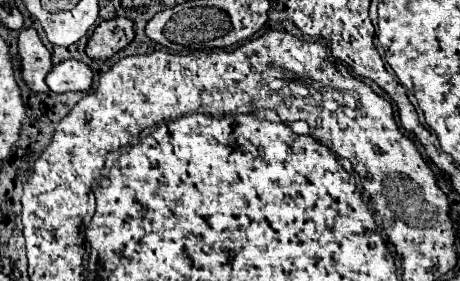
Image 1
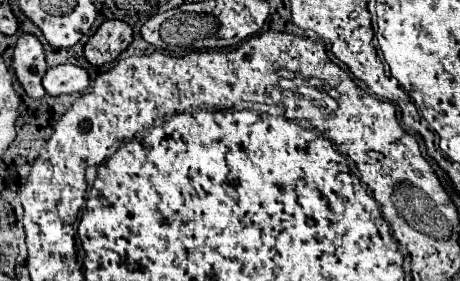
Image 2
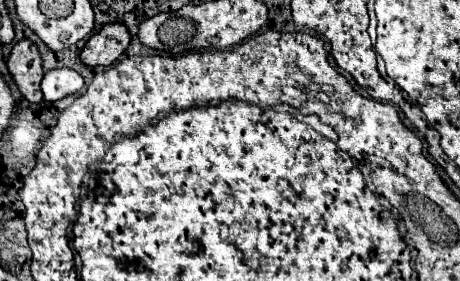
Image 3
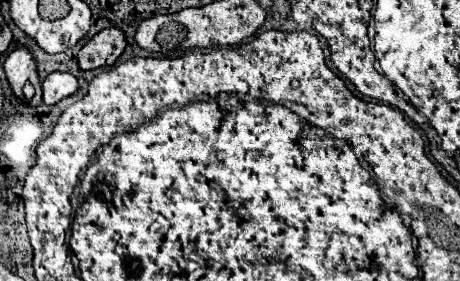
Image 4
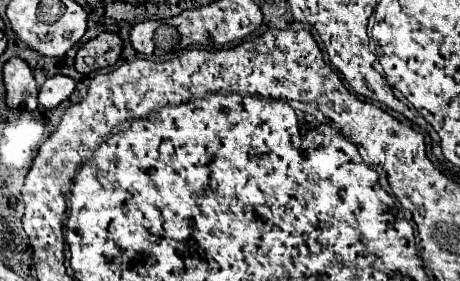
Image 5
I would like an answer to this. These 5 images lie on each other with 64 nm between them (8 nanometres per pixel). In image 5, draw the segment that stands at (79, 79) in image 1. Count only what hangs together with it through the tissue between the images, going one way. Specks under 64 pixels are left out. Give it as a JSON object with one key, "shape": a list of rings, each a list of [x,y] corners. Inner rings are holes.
{"shape":[[[56,74],[48,78],[38,94],[38,104],[44,108],[56,108],[62,100],[66,100],[74,92],[74,80],[64,74]]]}

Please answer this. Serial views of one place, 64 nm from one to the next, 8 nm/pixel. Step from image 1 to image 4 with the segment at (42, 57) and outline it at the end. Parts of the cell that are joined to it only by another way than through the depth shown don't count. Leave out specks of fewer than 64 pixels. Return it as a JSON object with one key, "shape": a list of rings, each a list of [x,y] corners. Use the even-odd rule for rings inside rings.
{"shape":[[[18,46],[14,52],[10,52],[10,56],[4,62],[4,70],[6,76],[12,84],[14,94],[24,100],[24,86],[32,84],[36,94],[34,98],[28,102],[30,106],[38,106],[42,102],[42,90],[40,90],[40,76],[38,76],[38,68],[36,68],[36,60],[34,54],[30,52],[28,46]]]}

